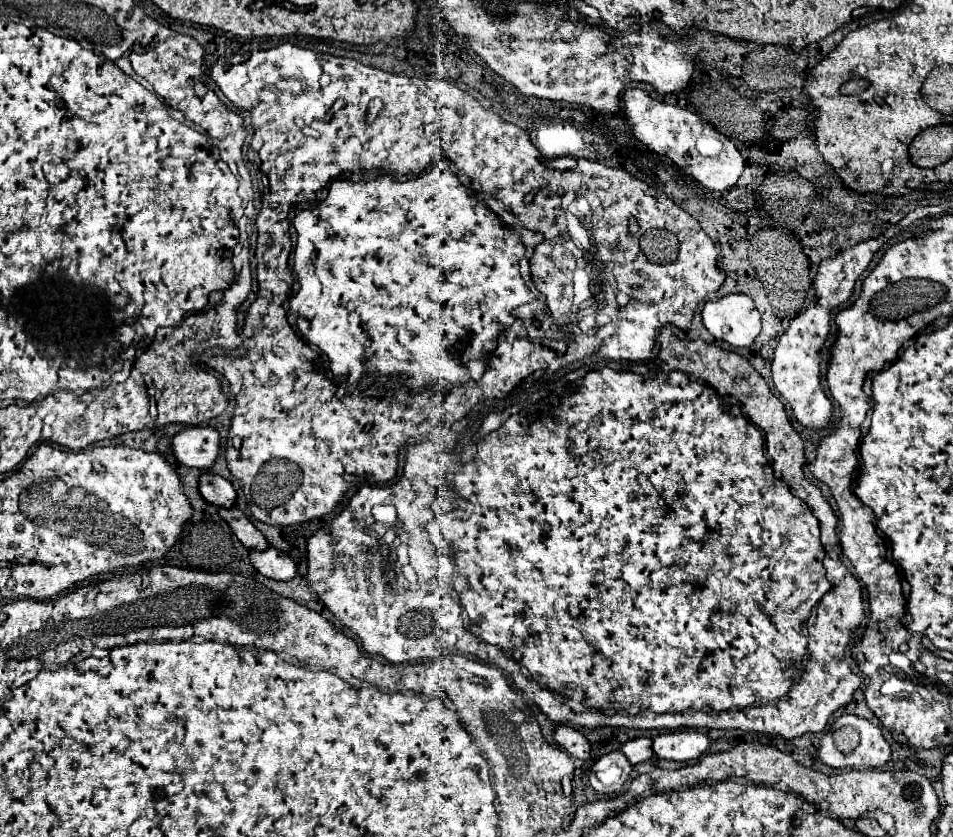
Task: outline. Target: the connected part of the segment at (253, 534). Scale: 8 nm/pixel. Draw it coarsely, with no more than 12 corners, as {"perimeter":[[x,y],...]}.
{"perimeter":[[236,507],[218,509],[244,547],[270,547],[266,537]]}

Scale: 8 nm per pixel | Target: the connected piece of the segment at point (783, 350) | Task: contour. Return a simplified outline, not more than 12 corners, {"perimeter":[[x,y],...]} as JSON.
{"perimeter":[[888,235],[822,261],[816,299],[778,341],[772,379],[796,421],[822,431],[820,385],[832,311],[850,299]]}

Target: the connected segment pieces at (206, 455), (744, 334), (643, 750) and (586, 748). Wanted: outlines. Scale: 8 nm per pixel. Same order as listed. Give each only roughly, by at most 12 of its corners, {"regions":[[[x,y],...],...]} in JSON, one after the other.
{"regions":[[[188,427],[172,439],[178,463],[210,469],[220,435]],[[742,293],[708,301],[706,329],[732,347],[750,347],[760,313]],[[632,739],[622,753],[632,765],[654,755],[652,739]],[[560,725],[554,739],[578,759],[590,757],[590,741],[580,731]]]}

